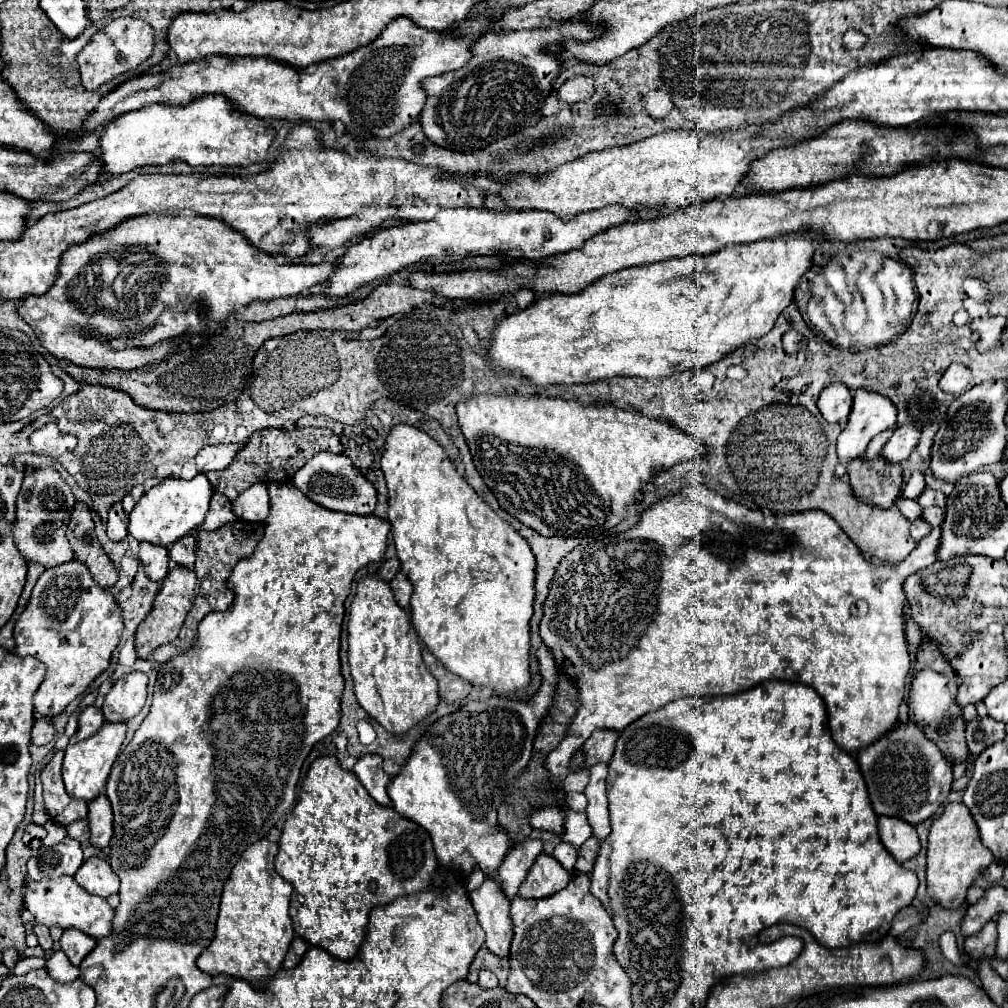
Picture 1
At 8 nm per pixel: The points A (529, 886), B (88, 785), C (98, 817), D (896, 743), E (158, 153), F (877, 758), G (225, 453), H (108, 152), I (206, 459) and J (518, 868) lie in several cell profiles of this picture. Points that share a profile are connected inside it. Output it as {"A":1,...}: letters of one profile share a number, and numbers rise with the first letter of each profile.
{"A":1,"B":2,"C":3,"D":4,"E":5,"F":4,"G":6,"H":5,"I":6,"J":7}

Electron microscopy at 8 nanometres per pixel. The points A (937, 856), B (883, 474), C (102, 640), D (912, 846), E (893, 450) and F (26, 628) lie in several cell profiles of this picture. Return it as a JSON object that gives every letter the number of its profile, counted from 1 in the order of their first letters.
{"A":1,"B":2,"C":3,"D":4,"E":5,"F":3}

